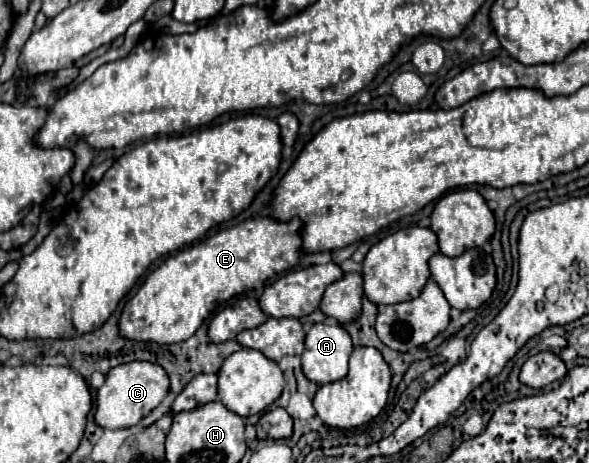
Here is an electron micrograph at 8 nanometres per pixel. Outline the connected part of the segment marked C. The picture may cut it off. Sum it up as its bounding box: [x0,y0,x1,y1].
[94,361,170,429]

